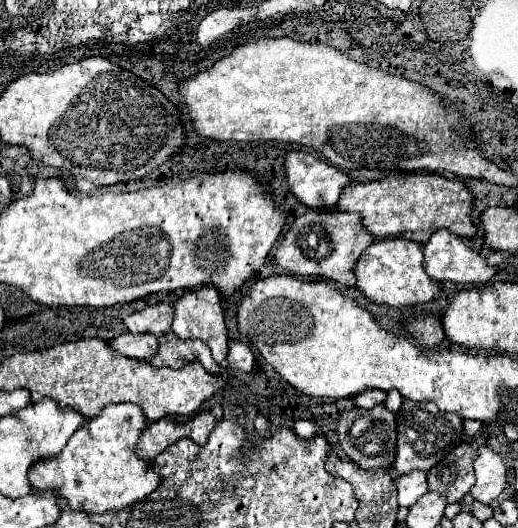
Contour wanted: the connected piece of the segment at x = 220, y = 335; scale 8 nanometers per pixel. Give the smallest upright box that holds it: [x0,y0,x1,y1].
[172,286,228,364]

